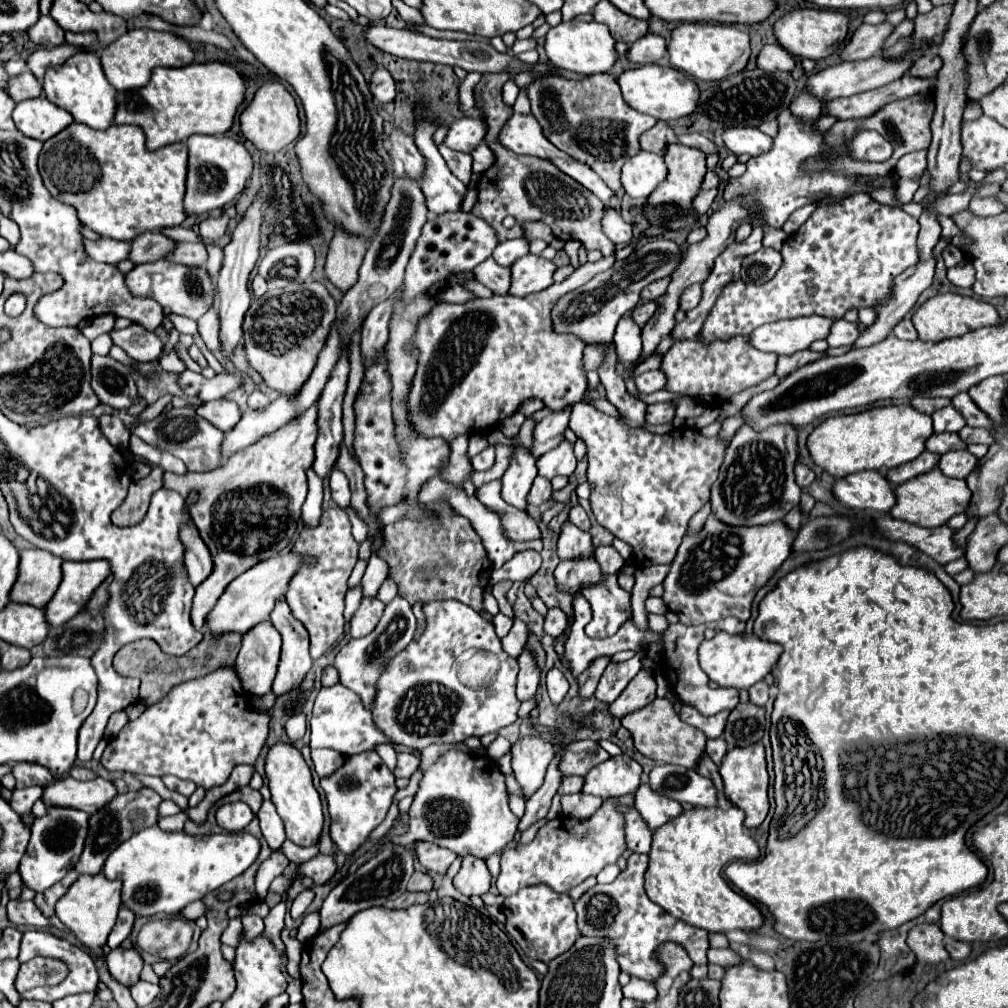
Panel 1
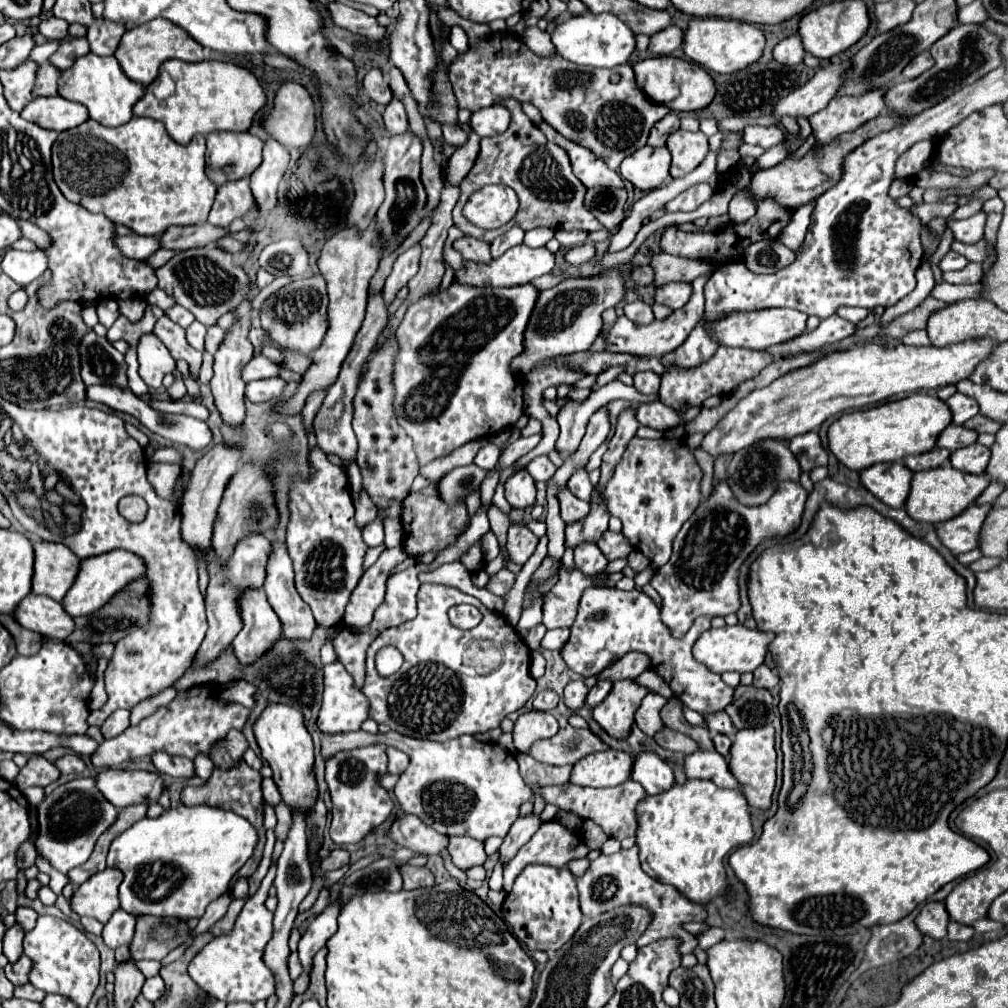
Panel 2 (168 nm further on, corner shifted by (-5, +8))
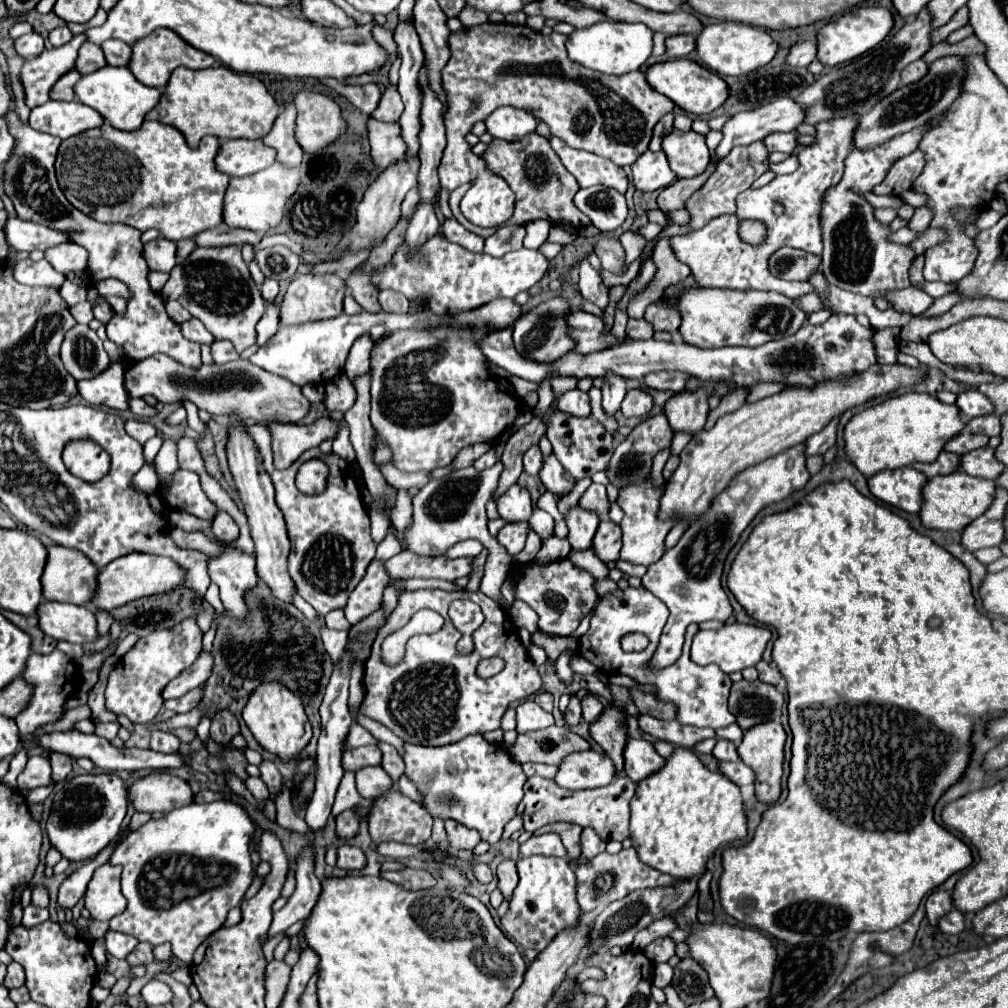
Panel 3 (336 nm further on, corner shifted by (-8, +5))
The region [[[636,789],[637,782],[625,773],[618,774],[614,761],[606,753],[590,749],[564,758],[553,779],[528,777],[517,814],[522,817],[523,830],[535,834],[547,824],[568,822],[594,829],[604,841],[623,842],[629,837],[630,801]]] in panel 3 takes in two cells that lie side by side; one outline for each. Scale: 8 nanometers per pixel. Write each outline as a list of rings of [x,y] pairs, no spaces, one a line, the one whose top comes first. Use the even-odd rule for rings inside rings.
[[[590,749],[564,758],[553,779],[567,790],[583,790],[608,786],[617,775],[614,761],[606,753]]]
[[[619,773],[608,786],[583,790],[567,790],[558,786],[554,779],[534,775],[526,779],[524,798],[518,805],[517,814],[522,817],[523,830],[535,834],[547,824],[568,822],[594,829],[604,841],[623,842],[629,837],[630,801],[635,797],[636,789],[637,782],[625,773]]]

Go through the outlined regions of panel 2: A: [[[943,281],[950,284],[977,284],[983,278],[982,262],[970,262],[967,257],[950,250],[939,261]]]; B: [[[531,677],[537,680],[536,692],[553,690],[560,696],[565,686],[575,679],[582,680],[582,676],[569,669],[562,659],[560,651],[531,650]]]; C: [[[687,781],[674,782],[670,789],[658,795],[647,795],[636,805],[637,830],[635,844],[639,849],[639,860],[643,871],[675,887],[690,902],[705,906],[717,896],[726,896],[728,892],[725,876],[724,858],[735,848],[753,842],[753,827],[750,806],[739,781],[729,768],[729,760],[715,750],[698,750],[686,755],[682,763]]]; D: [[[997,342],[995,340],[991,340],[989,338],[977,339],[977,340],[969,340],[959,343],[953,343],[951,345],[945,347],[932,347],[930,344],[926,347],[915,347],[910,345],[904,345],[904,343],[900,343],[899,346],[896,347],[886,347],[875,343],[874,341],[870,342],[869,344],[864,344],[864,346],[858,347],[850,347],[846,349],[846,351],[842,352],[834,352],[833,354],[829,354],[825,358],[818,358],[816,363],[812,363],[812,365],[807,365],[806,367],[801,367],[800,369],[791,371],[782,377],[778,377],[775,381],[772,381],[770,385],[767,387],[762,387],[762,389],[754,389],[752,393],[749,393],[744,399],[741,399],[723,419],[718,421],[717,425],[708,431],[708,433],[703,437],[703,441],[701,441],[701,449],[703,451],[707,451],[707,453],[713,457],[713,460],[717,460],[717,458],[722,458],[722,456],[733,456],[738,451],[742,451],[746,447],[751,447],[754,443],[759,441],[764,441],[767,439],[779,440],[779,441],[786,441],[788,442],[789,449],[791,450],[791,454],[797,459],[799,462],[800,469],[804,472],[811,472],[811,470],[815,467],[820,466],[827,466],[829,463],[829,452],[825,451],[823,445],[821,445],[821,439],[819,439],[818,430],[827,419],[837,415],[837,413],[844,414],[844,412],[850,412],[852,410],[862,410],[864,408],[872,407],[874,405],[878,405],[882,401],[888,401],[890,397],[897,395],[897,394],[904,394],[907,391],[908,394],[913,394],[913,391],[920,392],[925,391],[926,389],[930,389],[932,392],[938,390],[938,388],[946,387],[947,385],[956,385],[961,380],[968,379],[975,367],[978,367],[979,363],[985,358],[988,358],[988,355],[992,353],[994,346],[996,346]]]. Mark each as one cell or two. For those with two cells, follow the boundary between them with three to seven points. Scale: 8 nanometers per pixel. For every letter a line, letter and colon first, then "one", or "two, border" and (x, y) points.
A: two, border (970, 262), (959, 270), (943, 272)
B: two, border (539, 650), (546, 660), (546, 665), (543, 674), (538, 680)
C: two, border (687, 779), (705, 778), (712, 780), (718, 786), (739, 788)
D: two, border (817, 430), (797, 434), (787, 441)

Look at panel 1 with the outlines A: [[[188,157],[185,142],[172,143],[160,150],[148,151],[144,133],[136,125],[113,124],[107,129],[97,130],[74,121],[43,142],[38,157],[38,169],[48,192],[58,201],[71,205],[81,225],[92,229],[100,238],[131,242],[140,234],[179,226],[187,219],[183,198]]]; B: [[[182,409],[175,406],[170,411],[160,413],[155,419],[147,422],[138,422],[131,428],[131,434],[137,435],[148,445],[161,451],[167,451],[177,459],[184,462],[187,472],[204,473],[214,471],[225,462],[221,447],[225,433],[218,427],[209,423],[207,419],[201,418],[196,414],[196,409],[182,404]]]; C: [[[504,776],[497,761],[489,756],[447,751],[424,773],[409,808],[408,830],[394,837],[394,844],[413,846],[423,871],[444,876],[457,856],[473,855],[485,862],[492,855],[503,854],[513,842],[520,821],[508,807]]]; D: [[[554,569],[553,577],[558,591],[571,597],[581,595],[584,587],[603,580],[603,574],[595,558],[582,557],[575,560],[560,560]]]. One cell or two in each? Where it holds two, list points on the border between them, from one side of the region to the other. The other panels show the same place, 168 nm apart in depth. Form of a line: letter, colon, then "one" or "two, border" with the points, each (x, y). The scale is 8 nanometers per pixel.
A: one
B: one
C: two, border (412, 845), (419, 840), (426, 840), (443, 846), (457, 855)
D: one

